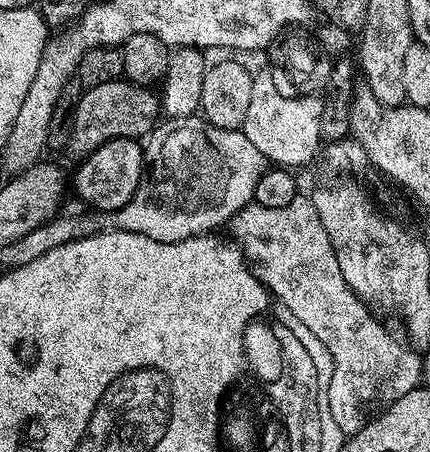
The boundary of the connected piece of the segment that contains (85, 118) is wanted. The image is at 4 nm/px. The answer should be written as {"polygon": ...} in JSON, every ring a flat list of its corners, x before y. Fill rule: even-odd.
{"polygon":[[122,78,88,86,70,112,68,149,78,157,86,157,110,139,139,139,146,136,156,126,155,114,158,116,161,111,160,96,151,91,154,90,150,86,124,81]]}

